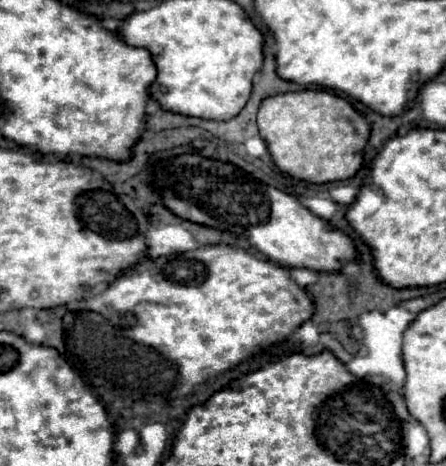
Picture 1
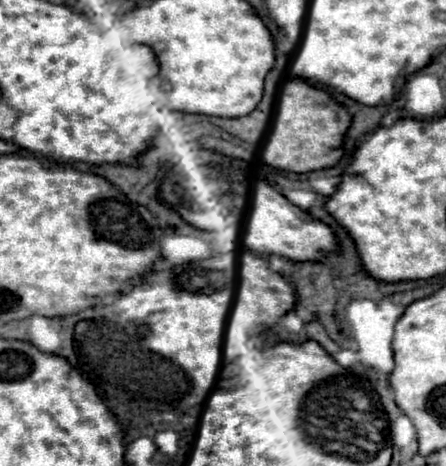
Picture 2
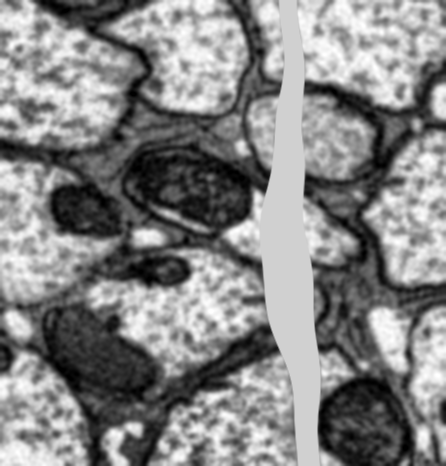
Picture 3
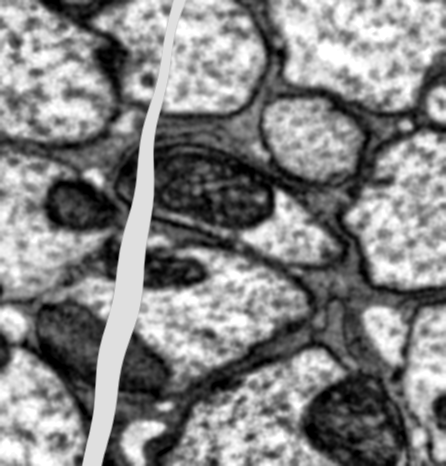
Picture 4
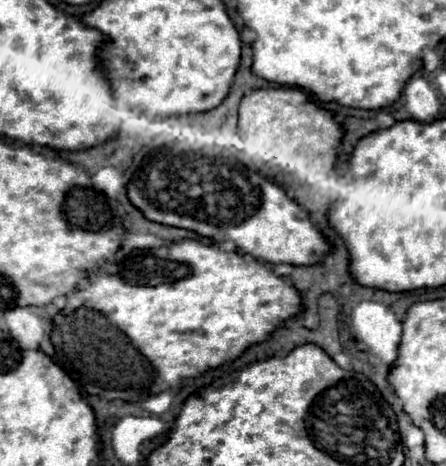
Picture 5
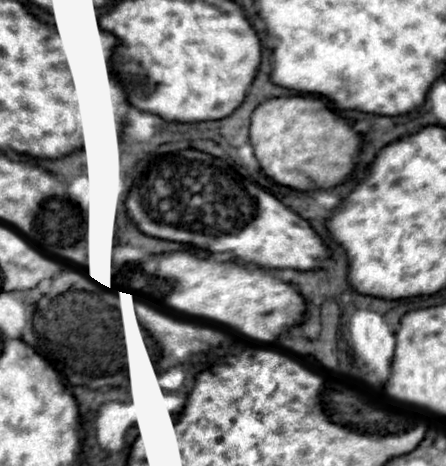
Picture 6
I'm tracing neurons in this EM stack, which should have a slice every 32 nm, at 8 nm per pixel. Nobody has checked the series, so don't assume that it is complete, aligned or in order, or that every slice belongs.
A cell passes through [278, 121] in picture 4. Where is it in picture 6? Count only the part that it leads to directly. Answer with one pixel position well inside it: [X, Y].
[293, 139]

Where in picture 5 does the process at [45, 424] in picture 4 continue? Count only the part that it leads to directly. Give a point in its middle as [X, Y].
[18, 442]

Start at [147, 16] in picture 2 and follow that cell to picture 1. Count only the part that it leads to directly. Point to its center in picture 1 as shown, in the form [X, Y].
[206, 50]

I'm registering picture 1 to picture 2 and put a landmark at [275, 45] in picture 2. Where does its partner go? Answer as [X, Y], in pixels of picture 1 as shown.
[261, 46]

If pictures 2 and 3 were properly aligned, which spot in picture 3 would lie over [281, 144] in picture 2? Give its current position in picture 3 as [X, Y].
[320, 155]

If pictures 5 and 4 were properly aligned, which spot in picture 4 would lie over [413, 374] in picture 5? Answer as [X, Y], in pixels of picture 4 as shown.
[417, 374]

